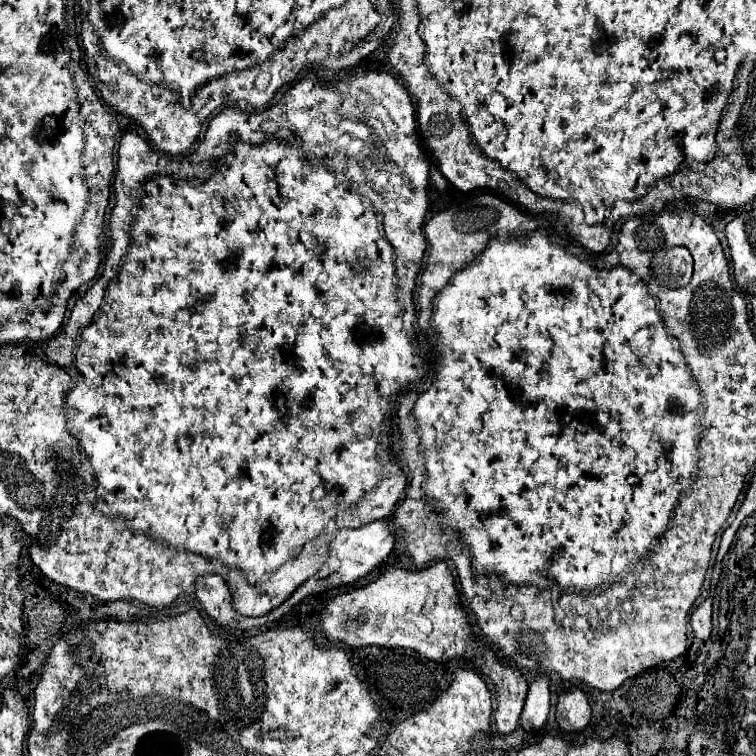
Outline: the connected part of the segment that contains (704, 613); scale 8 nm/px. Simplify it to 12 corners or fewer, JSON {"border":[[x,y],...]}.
{"border":[[712,598],[690,616],[694,638],[708,640],[712,630]]}

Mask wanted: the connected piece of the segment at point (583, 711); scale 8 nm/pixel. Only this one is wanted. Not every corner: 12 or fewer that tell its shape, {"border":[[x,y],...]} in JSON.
{"border":[[580,688],[558,698],[556,722],[568,734],[590,722]]}

